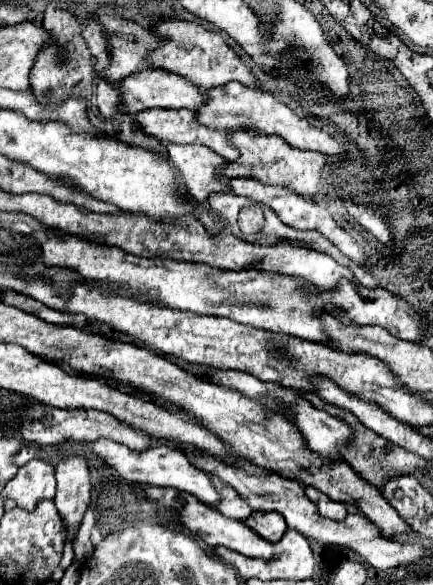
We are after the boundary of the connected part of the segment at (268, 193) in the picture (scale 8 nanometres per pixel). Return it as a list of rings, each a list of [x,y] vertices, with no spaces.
[[[223,176],[223,178],[219,178],[219,180],[221,180],[223,184],[229,184],[229,186],[233,188],[233,194],[237,194],[237,196],[247,196],[247,198],[251,198],[251,200],[263,202],[265,206],[269,206],[271,210],[275,210],[275,214],[277,214],[285,224],[289,224],[291,228],[297,228],[297,230],[319,230],[325,238],[329,238],[329,240],[341,250],[341,254],[345,254],[345,256],[351,258],[353,262],[363,264],[363,262],[367,260],[365,250],[355,242],[355,238],[353,238],[349,232],[345,232],[341,226],[335,224],[333,216],[331,216],[325,208],[321,208],[319,204],[303,198],[303,196],[297,194],[295,190],[291,190],[291,188],[287,188],[287,186],[283,186],[283,184],[279,184],[279,186],[263,184],[263,182],[255,180],[255,178],[225,178],[225,176]]]

